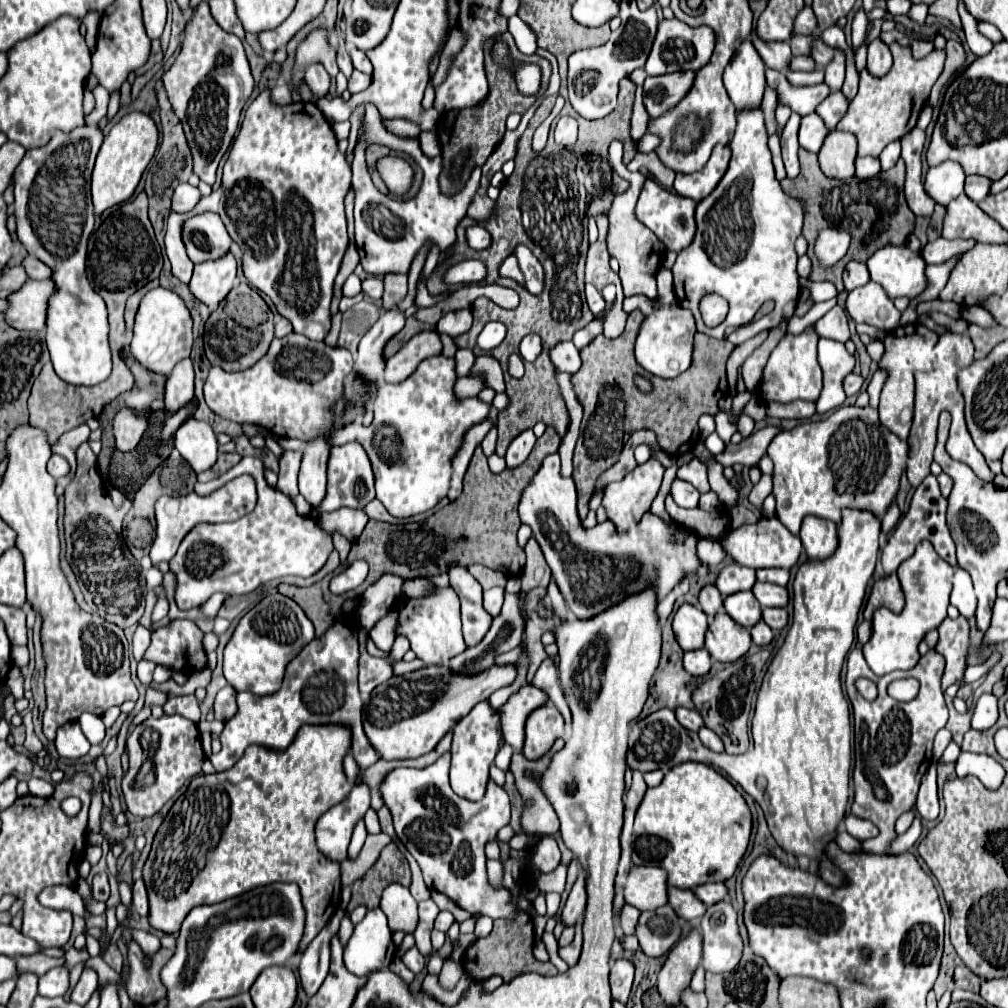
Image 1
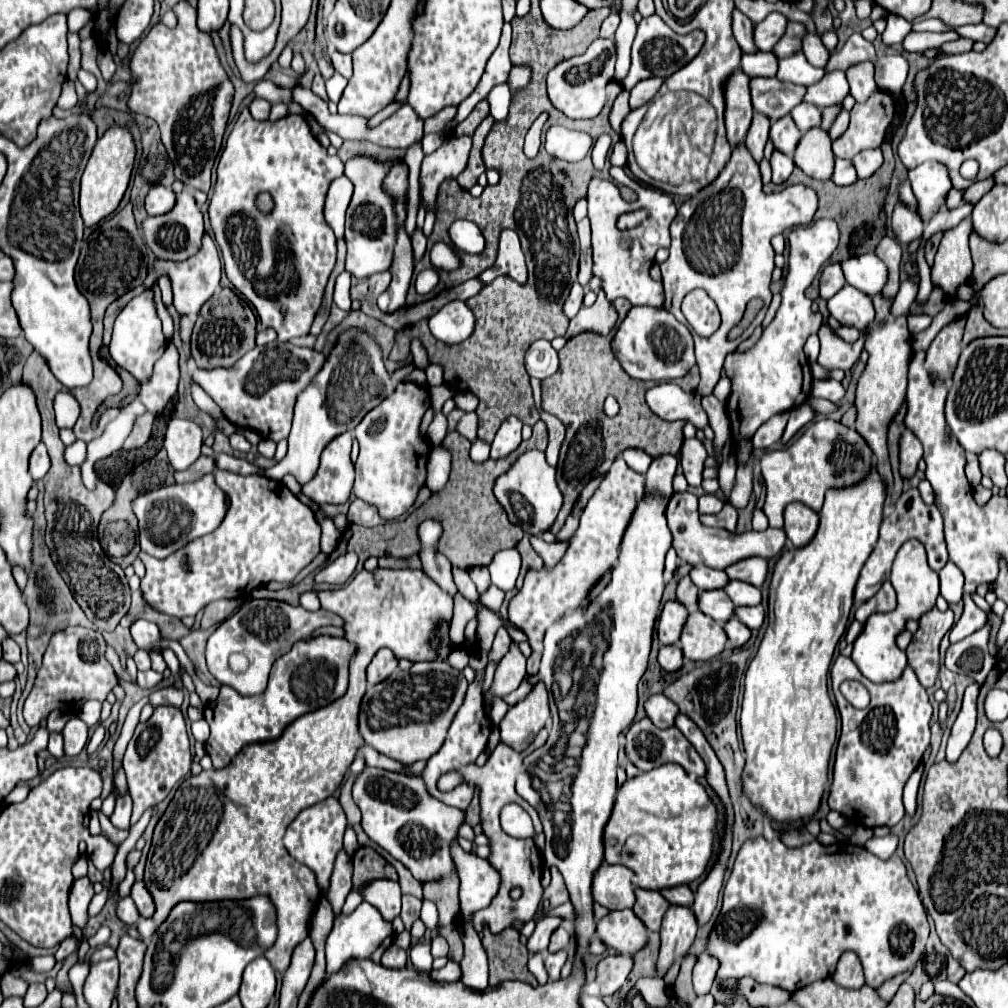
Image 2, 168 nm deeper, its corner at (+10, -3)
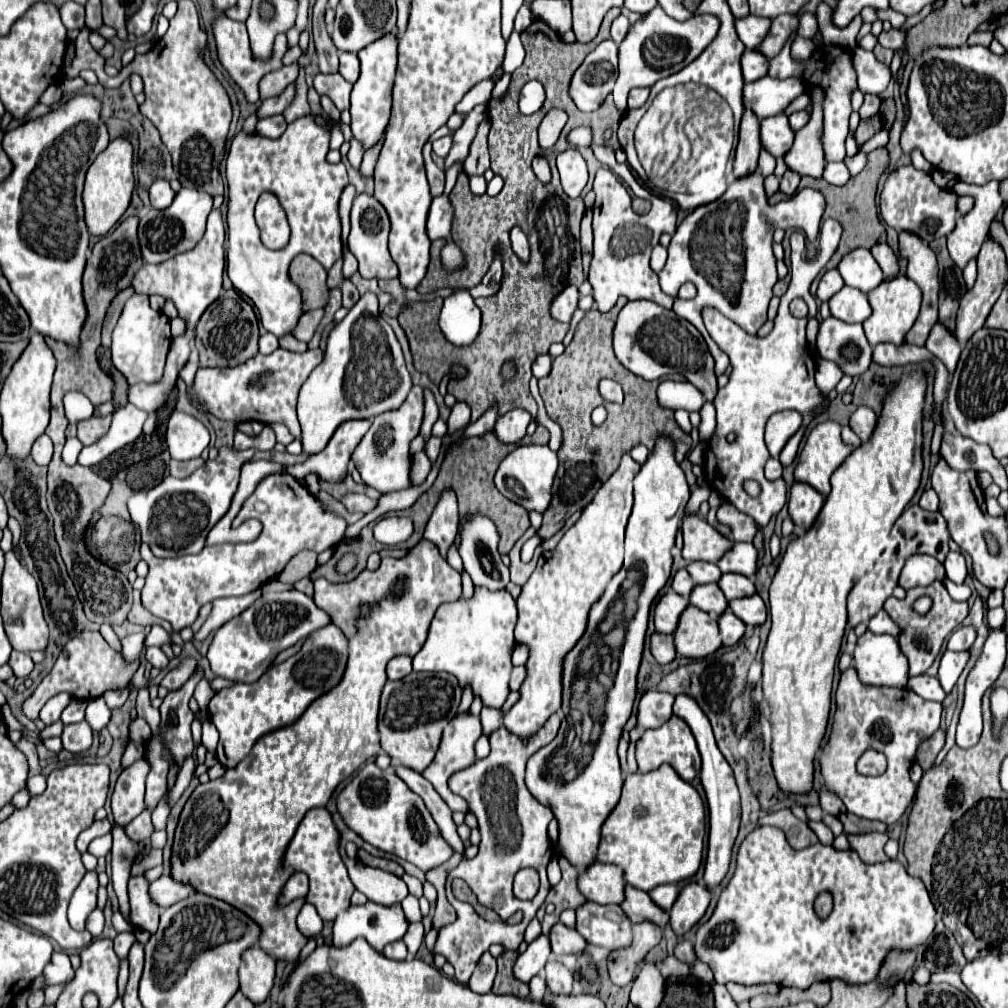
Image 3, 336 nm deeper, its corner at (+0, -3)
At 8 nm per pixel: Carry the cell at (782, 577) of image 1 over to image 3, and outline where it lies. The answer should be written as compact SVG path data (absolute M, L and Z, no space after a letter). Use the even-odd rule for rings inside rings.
M734 542L732 548L716 562L716 566L722 572L734 572L734 574L744 574L748 578L754 578L756 574L756 548L752 544L744 544L744 542Z

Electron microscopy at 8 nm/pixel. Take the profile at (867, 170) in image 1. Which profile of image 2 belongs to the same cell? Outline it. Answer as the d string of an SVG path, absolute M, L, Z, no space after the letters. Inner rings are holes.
M836 158L836 166L834 166L832 182L840 184L840 186L848 186L848 184L854 184L856 180L858 180L858 176L856 176L856 172L854 172L854 164L852 164L852 160Z

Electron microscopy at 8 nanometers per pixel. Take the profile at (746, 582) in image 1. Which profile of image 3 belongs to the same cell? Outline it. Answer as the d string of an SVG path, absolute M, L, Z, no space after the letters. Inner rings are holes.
M690 562L686 566L688 574L692 576L692 580L696 584L704 584L704 582L718 582L718 578L722 576L720 568L712 562Z

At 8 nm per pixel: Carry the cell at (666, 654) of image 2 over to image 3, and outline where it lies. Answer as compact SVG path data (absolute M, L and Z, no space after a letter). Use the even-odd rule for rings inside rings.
M654 632L650 636L650 652L656 658L658 664L668 664L676 658L676 650L674 650L674 642L670 634L658 634Z

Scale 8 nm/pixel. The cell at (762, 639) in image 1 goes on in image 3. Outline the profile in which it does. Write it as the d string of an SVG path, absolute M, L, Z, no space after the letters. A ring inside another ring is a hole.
M730 610L718 616L718 628L722 636L722 646L734 646L746 632L746 624L740 618L736 618Z

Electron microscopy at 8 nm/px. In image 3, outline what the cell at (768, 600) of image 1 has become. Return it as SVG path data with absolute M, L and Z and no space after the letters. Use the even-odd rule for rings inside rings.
M722 574L718 580L718 586L728 600L752 596L756 592L754 582L748 580L746 576L740 576L740 574Z

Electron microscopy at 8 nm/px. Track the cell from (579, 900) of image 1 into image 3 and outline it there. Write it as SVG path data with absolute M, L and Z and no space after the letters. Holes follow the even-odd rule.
M542 934L532 944L528 944L526 952L522 952L516 958L516 964L514 964L516 980L528 984L532 980L532 976L536 976L544 968L548 954L550 954L550 942L548 942L548 936Z

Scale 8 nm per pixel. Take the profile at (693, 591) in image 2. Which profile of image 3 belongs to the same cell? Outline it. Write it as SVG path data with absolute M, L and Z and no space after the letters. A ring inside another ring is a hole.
M678 570L674 576L672 576L672 590L674 592L678 592L680 596L684 596L684 598L688 598L688 594L690 594L690 590L694 588L694 580L690 578L690 574L686 572L686 570Z

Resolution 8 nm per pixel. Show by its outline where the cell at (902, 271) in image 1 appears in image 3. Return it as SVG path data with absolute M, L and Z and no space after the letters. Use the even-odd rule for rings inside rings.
M856 248L856 250L848 252L840 260L838 272L844 278L846 286L858 288L864 294L874 290L884 280L884 274L882 274L878 262L872 258L870 250L866 250L866 248Z

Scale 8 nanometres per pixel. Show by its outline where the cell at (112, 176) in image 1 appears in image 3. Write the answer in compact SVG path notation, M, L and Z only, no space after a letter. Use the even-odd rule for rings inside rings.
M116 138L108 144L104 152L96 156L96 160L90 164L86 172L84 182L84 220L88 226L88 232L94 236L104 236L126 212L130 204L130 196L134 190L134 174L132 174L132 144L124 138Z

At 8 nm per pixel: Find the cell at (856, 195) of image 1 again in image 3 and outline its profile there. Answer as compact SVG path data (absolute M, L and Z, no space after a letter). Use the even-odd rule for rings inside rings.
M878 148L878 150L868 154L866 170L860 172L858 176L850 178L848 184L844 184L844 186L832 186L828 182L824 182L822 178L808 178L808 176L802 178L800 188L820 190L826 196L826 216L836 218L842 224L842 240L838 246L838 262L842 256L846 256L846 252L850 252L854 248L860 248L860 246L872 248L878 242L886 242L886 230L878 218L876 202L874 202L878 178L886 170L886 166L888 166L888 152L886 152L886 148Z

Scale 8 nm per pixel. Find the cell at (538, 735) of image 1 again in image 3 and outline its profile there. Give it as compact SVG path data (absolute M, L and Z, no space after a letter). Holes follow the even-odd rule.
M624 454L620 460L620 466L614 470L614 474L602 484L602 488L596 492L594 500L582 510L582 516L578 522L566 530L562 540L552 552L546 552L530 576L530 580L522 586L522 592L518 596L518 624L516 624L516 642L526 644L530 654L526 662L526 678L520 686L520 698L518 702L504 714L504 726L518 734L520 738L528 740L532 734L540 730L540 726L560 708L562 704L562 664L564 656L576 646L576 640L584 634L584 628L588 624L588 608L600 596L604 594L604 588L612 580L612 576L622 568L624 558L624 528L628 522L628 516L632 512L632 480L638 474L640 464L632 460L630 454Z

